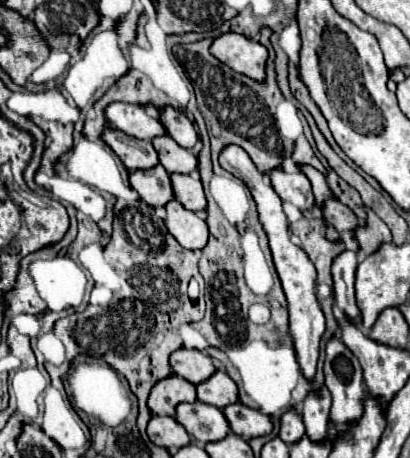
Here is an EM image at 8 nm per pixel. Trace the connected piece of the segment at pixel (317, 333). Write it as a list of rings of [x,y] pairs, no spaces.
[[[228,145],[220,153],[220,165],[226,171],[230,171],[234,177],[244,181],[248,185],[254,201],[256,201],[258,219],[260,219],[260,223],[262,223],[262,227],[268,235],[274,265],[276,265],[278,277],[282,281],[286,299],[288,299],[288,309],[290,309],[290,331],[288,333],[290,333],[290,339],[292,339],[292,345],[294,345],[294,351],[296,351],[296,357],[298,357],[300,371],[306,377],[306,381],[312,383],[314,375],[316,375],[318,355],[320,355],[320,339],[326,331],[324,313],[322,313],[320,303],[316,299],[316,269],[314,269],[312,261],[308,259],[308,255],[296,243],[292,243],[292,233],[290,233],[290,227],[288,227],[288,221],[286,221],[286,213],[282,209],[282,199],[272,189],[272,183],[270,183],[268,175],[264,175],[256,169],[256,165],[248,157],[248,153],[238,145]]]

